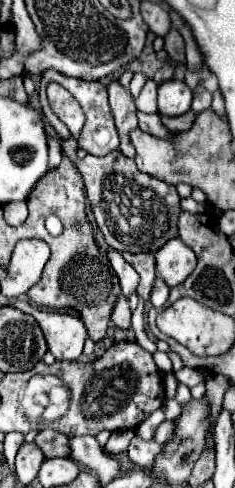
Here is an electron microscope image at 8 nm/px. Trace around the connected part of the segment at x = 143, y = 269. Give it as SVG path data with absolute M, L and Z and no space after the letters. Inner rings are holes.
M124 252L124 260L128 264L132 264L134 270L138 272L138 276L140 276L140 282L138 282L138 288L136 288L138 296L142 300L148 300L152 284L154 284L154 278L156 278L154 256L152 254L130 254L130 252Z

